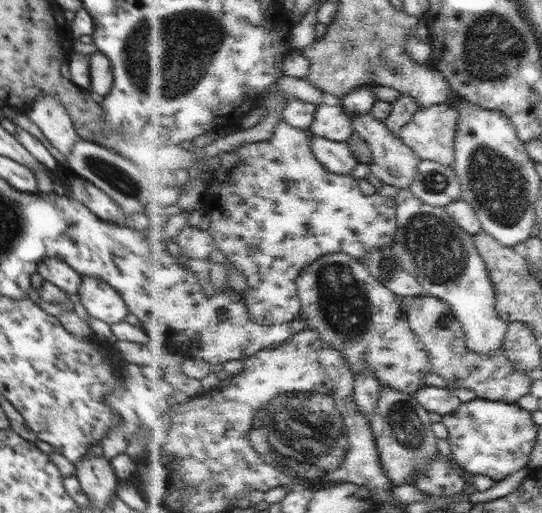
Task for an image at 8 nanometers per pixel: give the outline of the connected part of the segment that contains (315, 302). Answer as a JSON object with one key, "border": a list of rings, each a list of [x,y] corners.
{"border":[[[344,252],[338,257],[325,255],[314,262],[312,266],[305,268],[300,279],[301,301],[304,310],[300,319],[309,323],[309,328],[321,331],[321,335],[328,344],[339,351],[345,351],[349,361],[353,363],[353,371],[356,375],[366,369],[375,369],[378,378],[384,386],[394,386],[398,390],[416,395],[418,390],[426,384],[426,374],[433,372],[428,351],[425,349],[422,339],[414,332],[409,323],[406,307],[402,307],[402,299],[380,278],[376,277],[365,265],[363,267],[346,267]]]}

